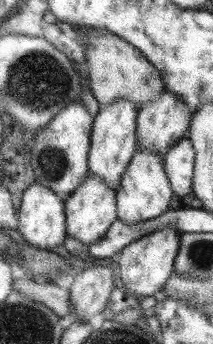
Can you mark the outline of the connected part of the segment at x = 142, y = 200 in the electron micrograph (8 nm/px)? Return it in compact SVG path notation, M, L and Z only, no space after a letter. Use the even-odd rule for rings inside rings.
M138 150L130 159L129 165L124 169L124 173L120 175L118 187L114 190L116 201L117 219L126 226L140 224L150 219L158 218L164 211L169 209L168 201L172 197L170 183L164 167L162 159L159 156Z

